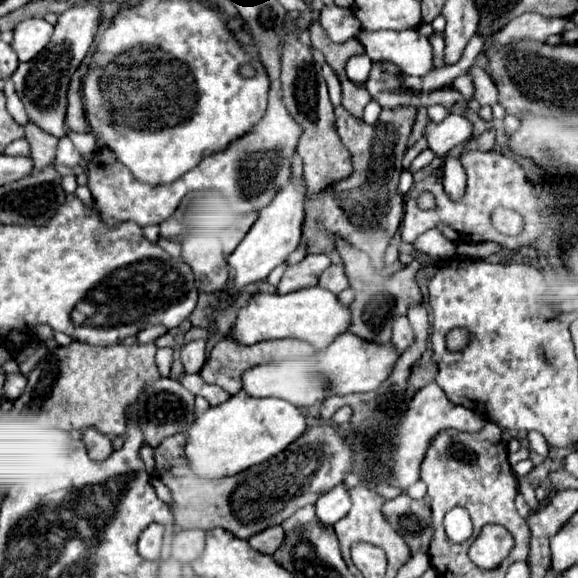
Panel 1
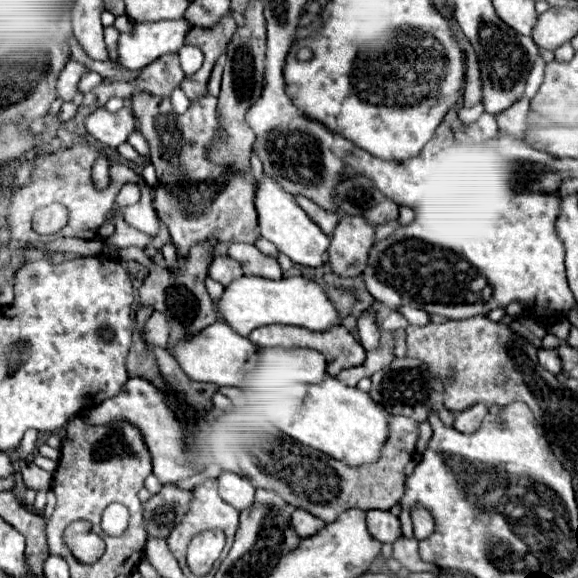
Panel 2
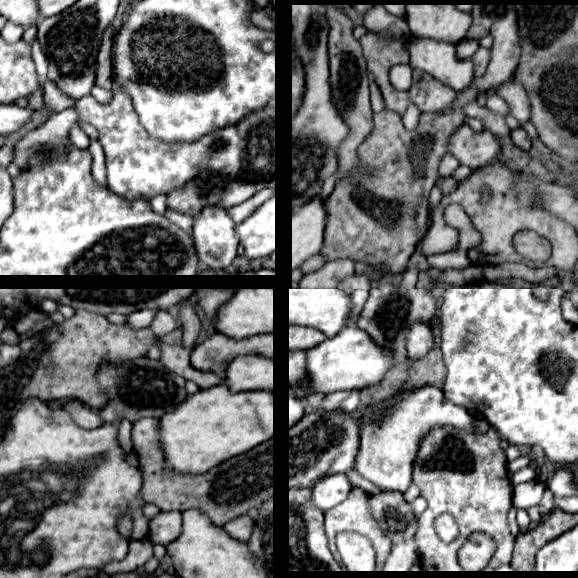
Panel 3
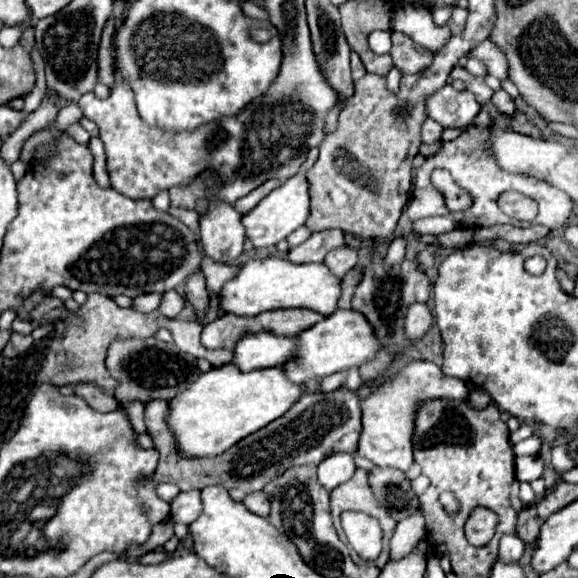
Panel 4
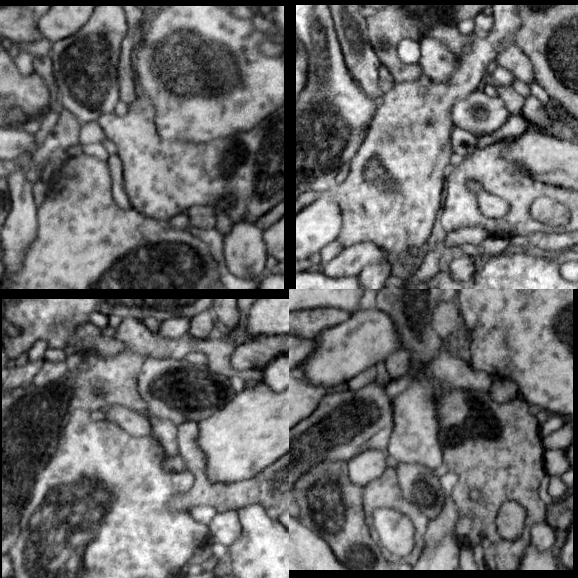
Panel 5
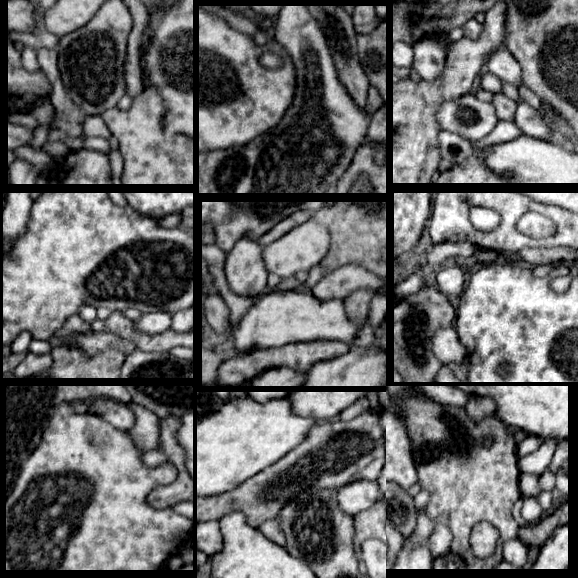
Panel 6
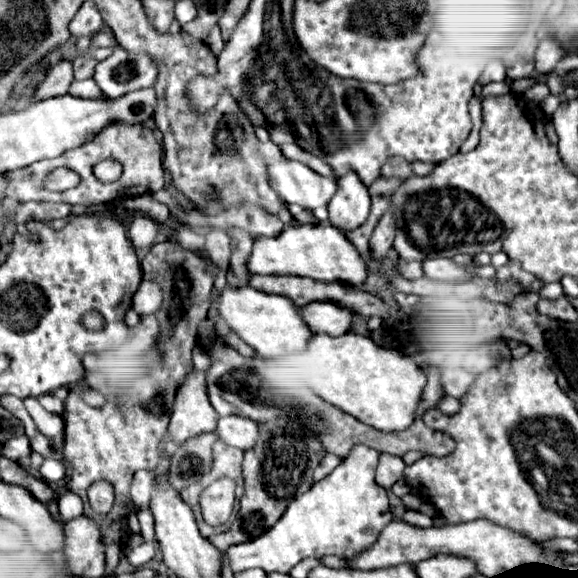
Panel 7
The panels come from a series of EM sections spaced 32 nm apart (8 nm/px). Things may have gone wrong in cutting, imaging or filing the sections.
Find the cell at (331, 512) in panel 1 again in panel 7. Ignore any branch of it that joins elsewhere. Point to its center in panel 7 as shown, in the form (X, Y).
(237, 432)

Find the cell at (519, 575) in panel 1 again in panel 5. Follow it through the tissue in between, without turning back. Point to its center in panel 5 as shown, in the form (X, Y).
(543, 535)

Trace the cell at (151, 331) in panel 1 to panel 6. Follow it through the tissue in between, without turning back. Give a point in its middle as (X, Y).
(158, 322)

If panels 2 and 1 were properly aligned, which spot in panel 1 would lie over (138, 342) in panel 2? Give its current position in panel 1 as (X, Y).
(425, 349)

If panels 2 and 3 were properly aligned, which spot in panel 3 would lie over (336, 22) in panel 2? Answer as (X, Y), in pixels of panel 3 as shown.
(241, 13)

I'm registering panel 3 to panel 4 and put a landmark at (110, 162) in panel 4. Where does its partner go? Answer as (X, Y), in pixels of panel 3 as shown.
(107, 164)

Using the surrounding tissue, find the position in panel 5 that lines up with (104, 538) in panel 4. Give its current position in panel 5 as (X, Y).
(143, 561)

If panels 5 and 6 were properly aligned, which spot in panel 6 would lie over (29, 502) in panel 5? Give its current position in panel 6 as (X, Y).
(12, 491)

